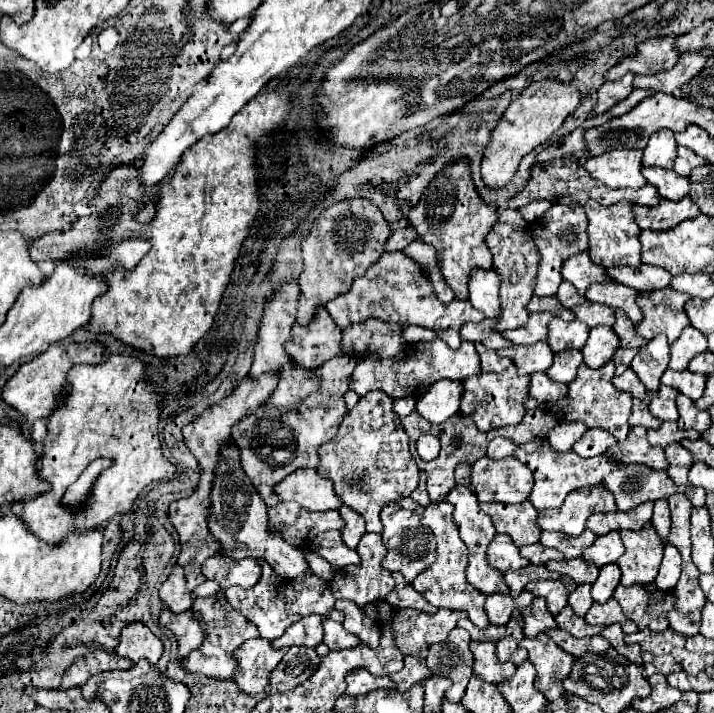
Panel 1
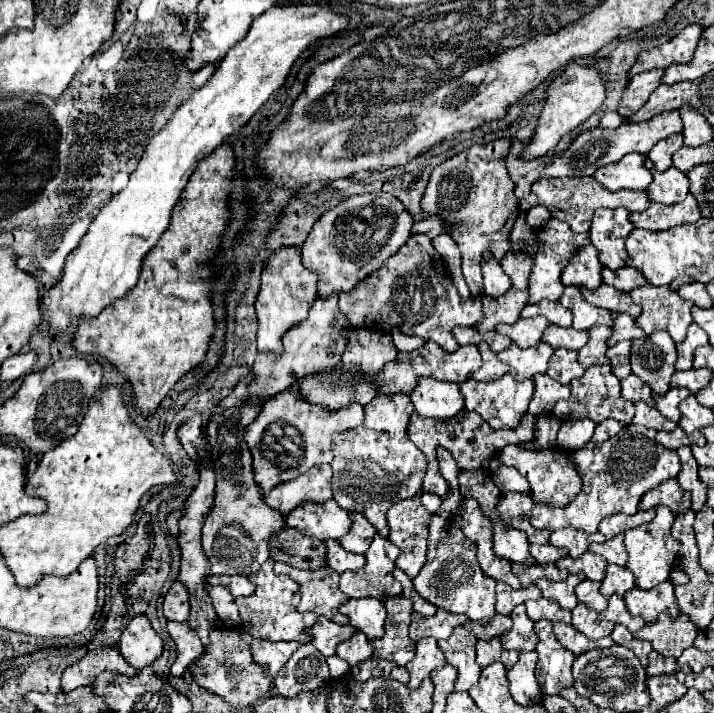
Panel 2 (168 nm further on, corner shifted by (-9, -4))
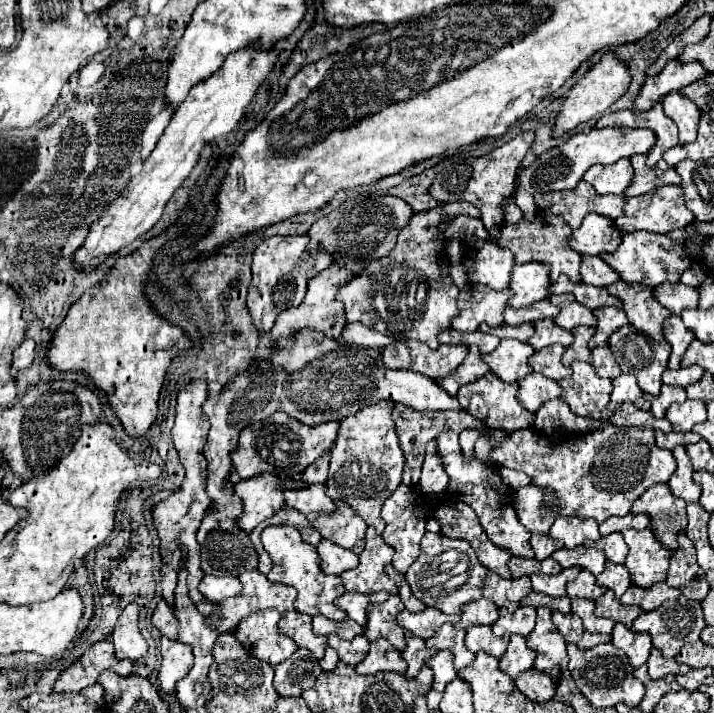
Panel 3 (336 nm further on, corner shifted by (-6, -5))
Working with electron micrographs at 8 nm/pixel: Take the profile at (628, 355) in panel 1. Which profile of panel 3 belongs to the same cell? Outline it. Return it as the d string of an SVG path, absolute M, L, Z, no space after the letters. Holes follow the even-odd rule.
M597 346L591 350L593 354L593 366L601 378L617 378L621 374L619 364L613 360L613 352L609 346Z

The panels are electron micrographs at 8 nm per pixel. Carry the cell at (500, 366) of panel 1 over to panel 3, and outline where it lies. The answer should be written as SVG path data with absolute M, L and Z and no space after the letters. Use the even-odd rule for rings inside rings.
M469 346L469 354L467 354L465 362L463 362L453 374L449 374L449 378L437 380L437 384L439 384L441 388L445 388L451 396L455 396L461 386L483 378L487 372L491 372L491 368L485 366L479 348L477 348L477 346Z

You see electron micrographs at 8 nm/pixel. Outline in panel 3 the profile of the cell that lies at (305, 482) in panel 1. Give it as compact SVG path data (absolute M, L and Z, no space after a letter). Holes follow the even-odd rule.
M261 474L259 478L251 478L251 480L241 480L235 490L239 494L239 498L243 500L243 516L241 520L241 528L245 532L251 532L255 526L259 526L263 520L275 516L285 500L283 494L285 490L303 490L309 484L299 482L299 480L279 480L273 474Z

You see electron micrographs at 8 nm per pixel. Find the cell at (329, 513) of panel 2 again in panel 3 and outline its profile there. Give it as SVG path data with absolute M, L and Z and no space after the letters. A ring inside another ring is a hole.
M311 484L305 490L287 490L285 502L289 508L301 512L301 514L333 514L337 510L335 502L329 500L325 484Z

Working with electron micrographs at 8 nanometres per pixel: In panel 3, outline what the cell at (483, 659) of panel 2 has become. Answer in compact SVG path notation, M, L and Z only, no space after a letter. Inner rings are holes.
M473 626L467 630L467 636L465 636L465 646L477 654L479 650L485 650L489 652L489 646L493 642L493 632L491 632L491 626Z

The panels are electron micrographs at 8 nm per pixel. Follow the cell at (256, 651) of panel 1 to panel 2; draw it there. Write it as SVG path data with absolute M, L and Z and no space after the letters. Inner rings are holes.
M262 639L252 641L252 657L256 663L268 665L270 675L276 677L276 673L284 667L284 663L292 657L292 653L300 647L300 643L290 641L290 643L270 643Z

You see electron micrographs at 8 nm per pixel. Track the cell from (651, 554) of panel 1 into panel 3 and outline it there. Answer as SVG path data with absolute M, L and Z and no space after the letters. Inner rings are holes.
M651 528L623 530L621 534L629 546L625 566L631 574L633 584L641 588L649 588L657 582L663 582L671 558L669 548L661 546L661 542L657 540Z

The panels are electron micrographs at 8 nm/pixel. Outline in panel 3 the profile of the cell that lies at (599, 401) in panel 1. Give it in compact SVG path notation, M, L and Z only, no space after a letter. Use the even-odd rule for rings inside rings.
M575 362L571 366L573 374L559 382L561 400L569 404L571 412L577 416L585 416L591 420L609 420L618 405L611 402L613 390L611 380L603 380L597 376L591 364Z

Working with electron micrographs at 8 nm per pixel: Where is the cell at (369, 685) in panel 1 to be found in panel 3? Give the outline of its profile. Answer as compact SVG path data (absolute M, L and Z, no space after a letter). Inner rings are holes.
M381 640L381 642L371 644L369 654L363 658L363 662L357 664L355 670L359 674L375 674L375 672L405 674L407 666L405 666L405 660L401 658L401 654L397 650L393 650L393 646L389 646L389 642Z

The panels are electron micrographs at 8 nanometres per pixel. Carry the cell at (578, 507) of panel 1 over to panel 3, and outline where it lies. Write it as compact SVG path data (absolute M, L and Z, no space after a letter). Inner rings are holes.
M607 426L607 428L603 428L603 430L585 432L585 434L575 434L575 436L563 436L563 438L557 438L557 436L541 436L541 434L537 434L537 430L533 430L533 428L523 428L523 430L513 432L513 438L509 438L509 442L501 442L501 444L497 444L497 446L493 446L493 442L485 442L485 438L479 436L479 440L475 442L475 456L477 456L479 460L483 460L483 462L485 462L485 460L491 460L491 462L495 462L497 466L507 466L507 468L511 468L511 470L521 470L521 472L525 472L525 474L531 478L531 484L533 484L533 486L539 486L539 488L543 488L543 490L551 490L553 496L559 500L559 506L553 510L555 518L569 518L569 516L573 514L573 516L577 516L577 518L581 518L581 520L593 518L593 520L599 522L599 524L601 524L603 520L611 518L611 516L627 516L627 514L631 512L631 504L633 504L649 486L659 484L659 482L667 482L667 480L671 478L671 474L675 472L675 466L677 466L677 464L675 464L675 458L673 458L673 454L671 454L671 450L661 450L661 448L657 448L653 430L643 430L643 428L637 428L637 426L631 426L631 428L627 428L627 426Z

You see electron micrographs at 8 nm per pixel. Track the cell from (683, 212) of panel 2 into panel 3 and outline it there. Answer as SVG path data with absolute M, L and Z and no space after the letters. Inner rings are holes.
M661 186L655 194L627 198L625 214L615 220L621 232L671 232L693 222L681 186Z

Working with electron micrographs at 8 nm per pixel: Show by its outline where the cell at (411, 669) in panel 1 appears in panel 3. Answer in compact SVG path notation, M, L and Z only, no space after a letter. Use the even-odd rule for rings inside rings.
M405 632L407 636L407 648L401 652L401 656L403 656L403 660L407 662L407 672L405 672L405 676L407 678L415 678L417 676L417 672L425 666L425 660L427 658L431 658L437 650L431 650L431 648L427 648L425 646L425 640L421 640L421 638L417 638L417 636L413 636L413 634L409 634L409 632Z

